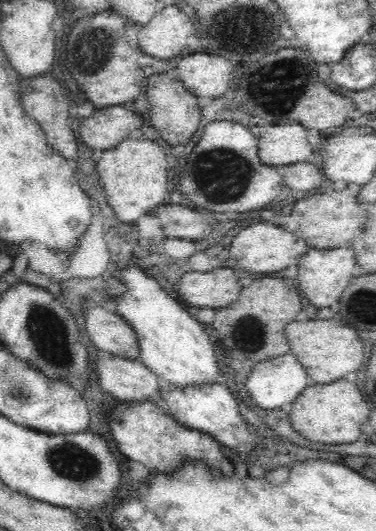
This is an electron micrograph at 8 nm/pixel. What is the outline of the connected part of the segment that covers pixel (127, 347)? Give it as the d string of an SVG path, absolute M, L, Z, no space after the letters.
M90 298L85 301L83 309L85 328L98 350L126 359L138 359L140 350L136 332L122 316L107 311L99 302Z

